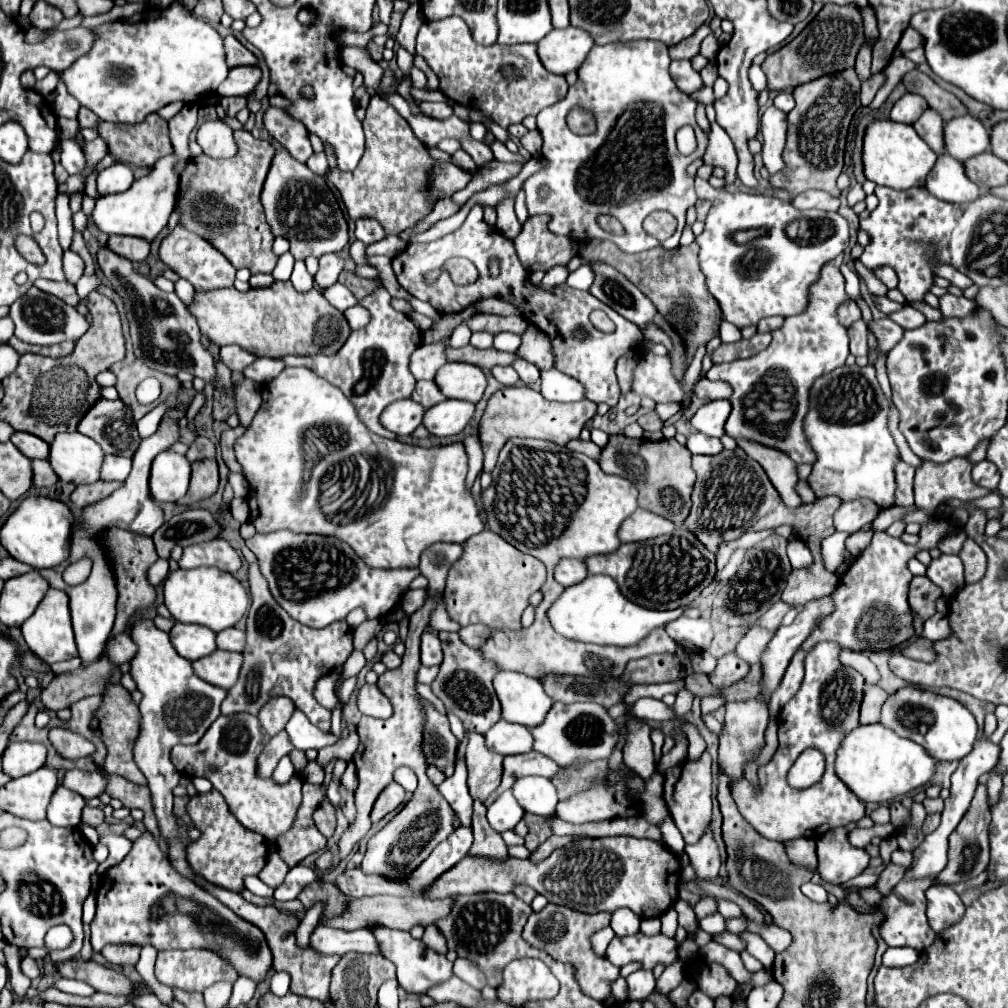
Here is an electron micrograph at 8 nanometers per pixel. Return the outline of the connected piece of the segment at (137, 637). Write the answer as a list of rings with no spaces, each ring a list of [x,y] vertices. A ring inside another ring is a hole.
[[[150,618],[136,620],[136,624],[130,628],[130,636],[132,642],[138,644],[136,656],[130,660],[130,676],[136,682],[136,688],[142,692],[142,702],[138,704],[140,732],[134,744],[134,760],[148,780],[158,832],[168,844],[168,856],[174,870],[196,882],[196,874],[186,860],[186,848],[172,814],[172,790],[178,786],[180,774],[170,762],[170,751],[176,744],[196,744],[204,736],[204,732],[220,716],[220,704],[226,698],[226,690],[212,686],[190,672],[190,662],[174,650],[168,634],[158,630]]]

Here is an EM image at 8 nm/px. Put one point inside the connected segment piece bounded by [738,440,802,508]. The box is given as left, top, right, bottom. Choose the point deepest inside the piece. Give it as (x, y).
(780, 470)

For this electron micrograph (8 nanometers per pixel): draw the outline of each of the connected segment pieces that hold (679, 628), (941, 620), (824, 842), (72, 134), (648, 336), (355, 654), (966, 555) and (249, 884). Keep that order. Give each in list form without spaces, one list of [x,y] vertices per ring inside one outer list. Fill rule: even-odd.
[[[678,618],[678,620],[674,620],[674,622],[670,622],[666,626],[666,632],[674,640],[680,640],[680,638],[690,640],[702,650],[712,640],[712,628],[710,628],[708,620],[704,620],[704,618],[696,618],[696,620],[692,620],[692,618]]]
[[[936,612],[932,618],[926,620],[924,624],[924,638],[930,638],[930,640],[944,640],[952,634],[950,630],[950,624],[948,624],[948,616]]]
[[[836,828],[824,832],[816,840],[818,854],[818,872],[824,882],[842,884],[850,878],[858,876],[868,866],[868,852],[864,848],[856,848],[848,842],[848,830]]]
[[[58,118],[58,130],[60,130],[60,140],[76,140],[76,136],[78,136],[78,120]]]
[[[648,322],[644,328],[642,328],[642,332],[644,332],[644,340],[650,340],[650,342],[664,344],[666,346],[668,352],[672,351],[673,343],[671,339],[656,326],[656,324],[652,324],[652,322]]]
[[[353,650],[352,654],[348,657],[343,665],[341,678],[338,680],[335,686],[335,693],[337,694],[337,688],[345,679],[356,676],[360,670],[366,665],[367,661],[362,653],[362,651]]]
[[[968,538],[959,552],[959,557],[964,565],[964,580],[966,580],[966,584],[978,582],[986,572],[984,550],[972,538]]]
[[[246,876],[244,880],[244,888],[250,890],[252,894],[256,896],[264,896],[264,898],[270,898],[274,894],[274,890],[270,886],[266,886],[258,876]]]

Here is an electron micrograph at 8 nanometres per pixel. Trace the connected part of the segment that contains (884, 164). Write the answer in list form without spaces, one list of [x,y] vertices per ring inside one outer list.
[[[874,120],[864,134],[862,162],[864,176],[878,186],[890,186],[894,190],[908,190],[912,186],[924,186],[928,172],[936,162],[936,152],[916,134],[910,124],[898,124],[892,120]]]

